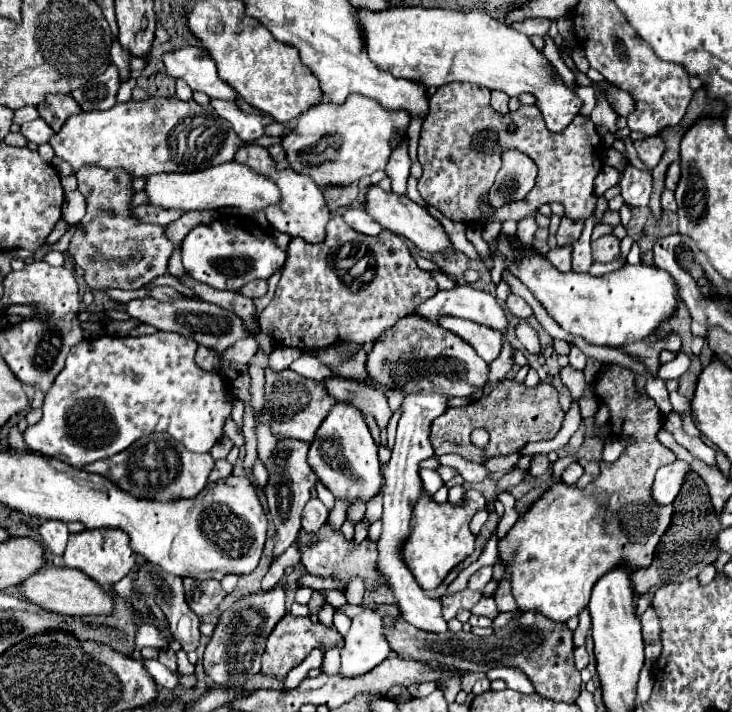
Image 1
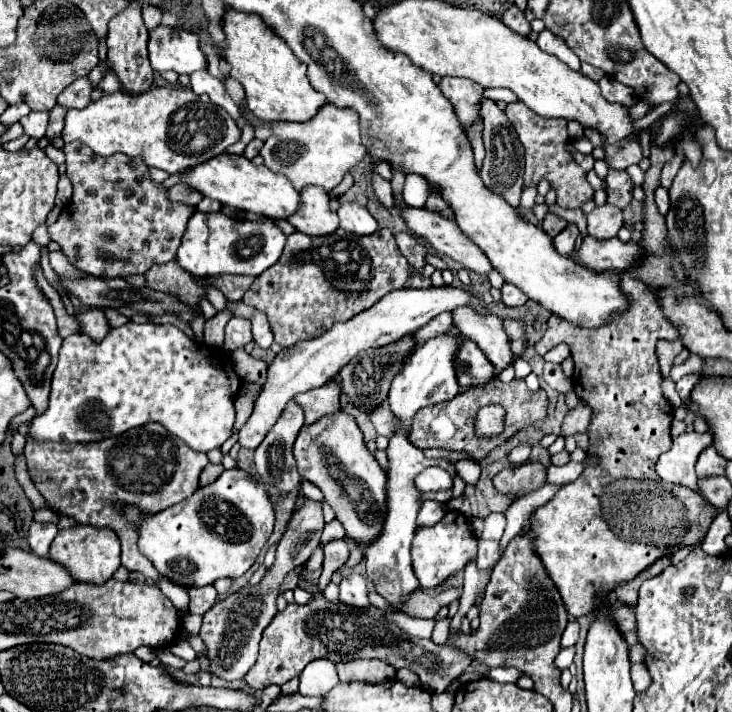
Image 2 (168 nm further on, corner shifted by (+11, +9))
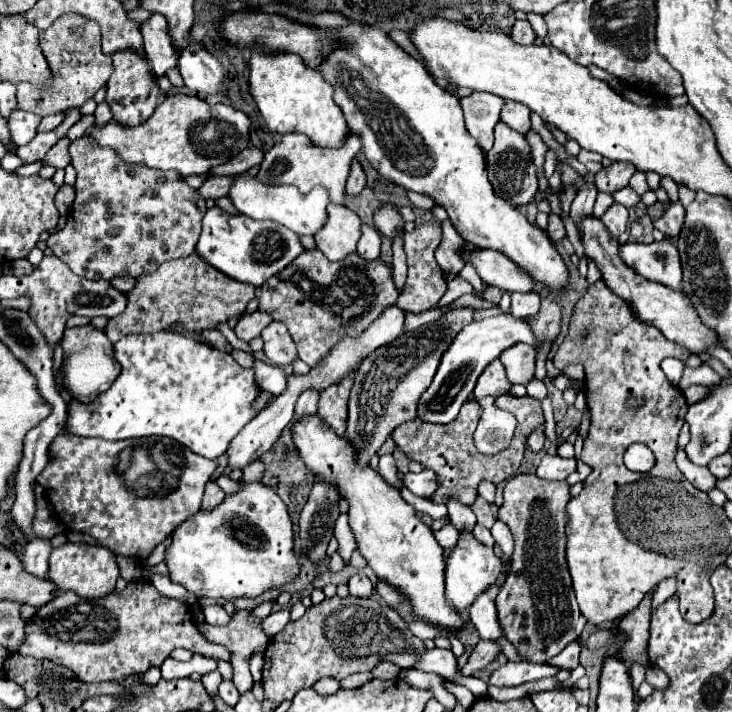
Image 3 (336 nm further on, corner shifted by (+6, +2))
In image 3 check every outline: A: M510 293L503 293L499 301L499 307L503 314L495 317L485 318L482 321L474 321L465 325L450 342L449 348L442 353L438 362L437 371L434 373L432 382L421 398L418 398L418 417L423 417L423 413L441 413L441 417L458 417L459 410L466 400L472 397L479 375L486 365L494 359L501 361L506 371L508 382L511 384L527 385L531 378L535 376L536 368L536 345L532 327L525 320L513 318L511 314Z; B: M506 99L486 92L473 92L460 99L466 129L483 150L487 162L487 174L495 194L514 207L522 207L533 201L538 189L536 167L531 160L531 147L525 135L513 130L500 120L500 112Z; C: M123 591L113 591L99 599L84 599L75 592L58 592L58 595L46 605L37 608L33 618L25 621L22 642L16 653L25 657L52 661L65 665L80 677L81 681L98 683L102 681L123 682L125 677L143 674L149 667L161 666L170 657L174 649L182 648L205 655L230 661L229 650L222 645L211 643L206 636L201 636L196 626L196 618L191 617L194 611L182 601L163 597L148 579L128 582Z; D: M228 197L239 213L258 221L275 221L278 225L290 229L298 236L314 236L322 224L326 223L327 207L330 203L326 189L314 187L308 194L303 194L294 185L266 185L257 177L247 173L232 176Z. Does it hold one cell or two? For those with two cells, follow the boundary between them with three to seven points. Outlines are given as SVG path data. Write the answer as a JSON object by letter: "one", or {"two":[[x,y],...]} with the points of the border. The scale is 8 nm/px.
{"A":{"two":[[533,346],[520,341],[509,345],[498,357]]},"B":{"two":[[499,119],[493,127],[493,143],[486,154]]},"C":"one","D":"one"}

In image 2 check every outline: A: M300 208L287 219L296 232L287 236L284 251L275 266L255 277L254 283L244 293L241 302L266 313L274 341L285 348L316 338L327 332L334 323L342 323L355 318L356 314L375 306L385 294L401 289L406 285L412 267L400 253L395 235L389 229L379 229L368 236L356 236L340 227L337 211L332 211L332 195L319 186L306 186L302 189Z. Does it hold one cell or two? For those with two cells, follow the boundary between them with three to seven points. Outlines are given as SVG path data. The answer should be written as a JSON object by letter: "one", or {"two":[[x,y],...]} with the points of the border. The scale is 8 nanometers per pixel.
{"A":{"two":[[339,227],[332,233],[322,236],[312,236],[298,230],[296,231]]}}

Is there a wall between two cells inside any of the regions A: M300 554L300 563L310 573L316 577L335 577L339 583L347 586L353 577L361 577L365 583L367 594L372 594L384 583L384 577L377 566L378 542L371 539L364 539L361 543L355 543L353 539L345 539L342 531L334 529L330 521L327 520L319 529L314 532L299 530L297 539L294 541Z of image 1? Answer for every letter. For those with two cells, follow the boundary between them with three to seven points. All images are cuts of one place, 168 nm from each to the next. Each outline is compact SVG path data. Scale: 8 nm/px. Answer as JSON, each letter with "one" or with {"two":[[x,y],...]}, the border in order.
{"A":"one"}

